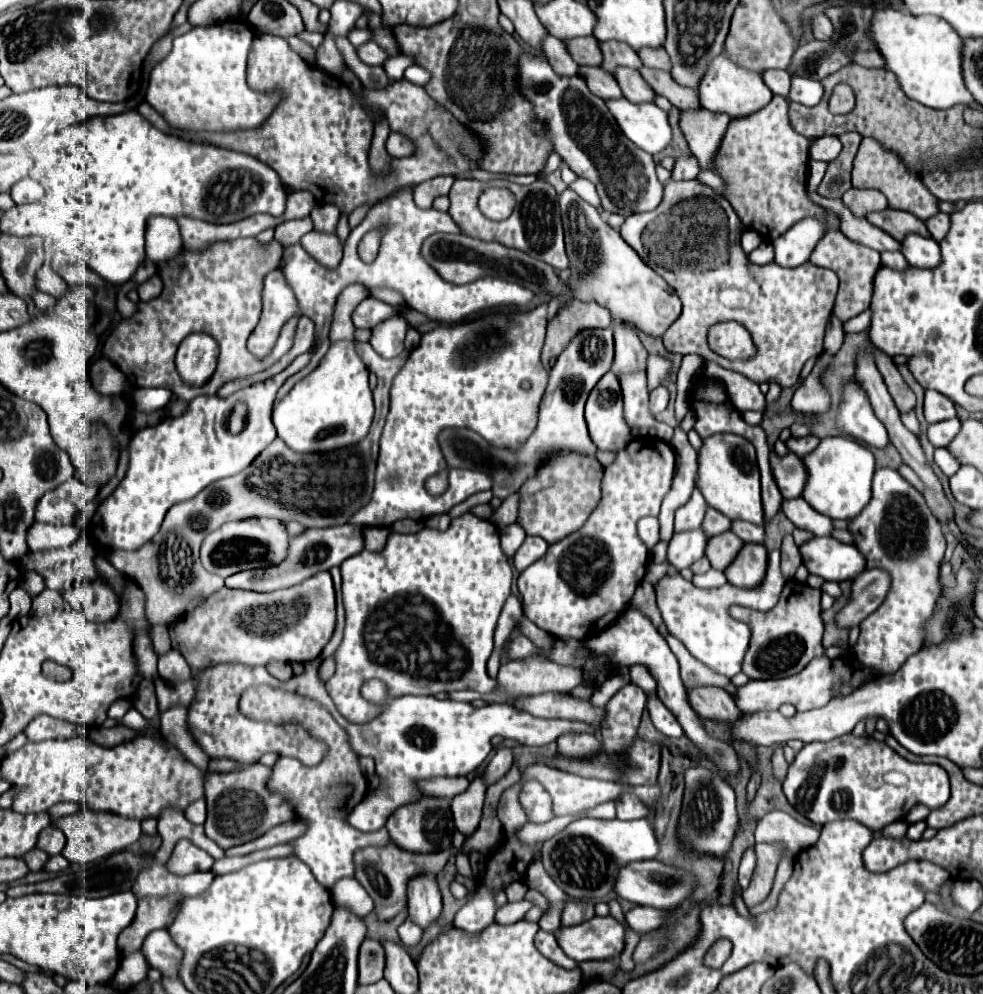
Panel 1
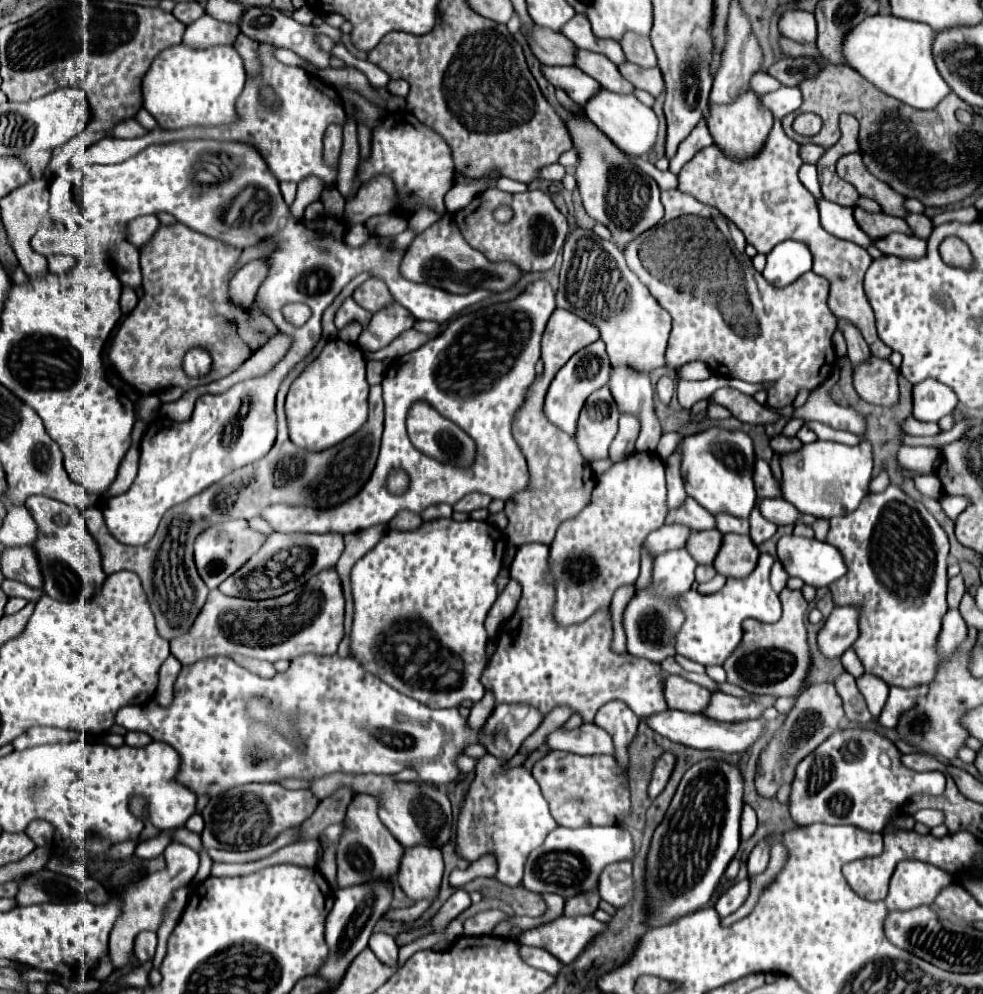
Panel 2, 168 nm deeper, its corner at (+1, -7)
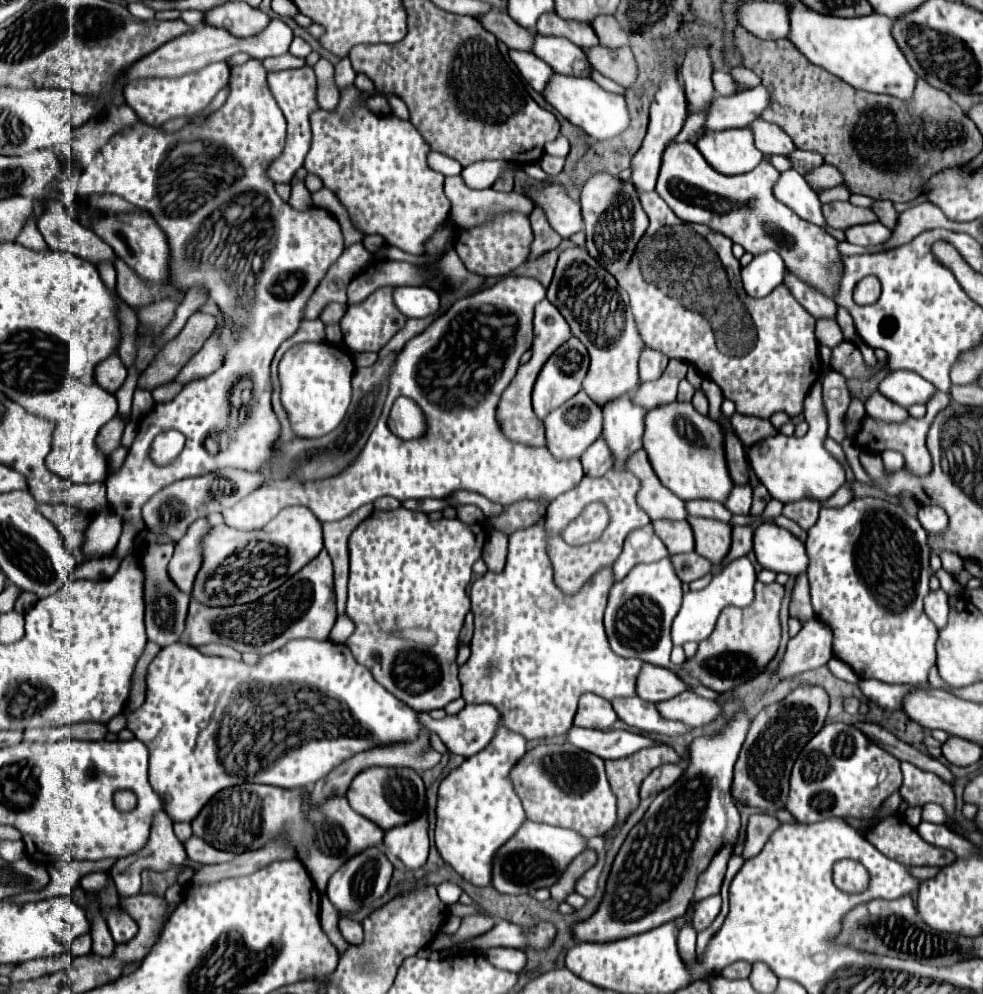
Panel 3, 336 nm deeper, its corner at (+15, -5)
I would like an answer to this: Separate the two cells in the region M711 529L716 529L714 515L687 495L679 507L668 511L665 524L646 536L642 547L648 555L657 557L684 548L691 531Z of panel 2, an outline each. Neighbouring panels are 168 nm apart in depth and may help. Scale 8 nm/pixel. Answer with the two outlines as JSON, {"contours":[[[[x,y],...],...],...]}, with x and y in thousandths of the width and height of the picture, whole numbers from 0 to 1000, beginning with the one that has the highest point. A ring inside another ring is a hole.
{"contours":[[[[700,498],[691,510],[680,514],[677,527],[694,527],[703,534],[728,532],[726,518]]],[[[675,527],[672,531],[661,535],[654,544],[654,553],[659,558],[668,560],[675,555],[696,551],[703,532],[694,527]]]]}

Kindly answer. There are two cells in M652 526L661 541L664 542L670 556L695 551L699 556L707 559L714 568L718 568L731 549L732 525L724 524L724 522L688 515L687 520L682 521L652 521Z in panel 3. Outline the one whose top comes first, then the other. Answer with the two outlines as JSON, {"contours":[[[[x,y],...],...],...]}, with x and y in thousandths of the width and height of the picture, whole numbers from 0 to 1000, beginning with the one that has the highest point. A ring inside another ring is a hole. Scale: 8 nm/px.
{"contours":[[[[700,518],[707,539],[707,555],[730,571],[742,557],[745,547],[745,528],[721,521]]],[[[663,524],[664,532],[675,545],[681,558],[698,557],[707,553],[707,539],[701,524]]]]}

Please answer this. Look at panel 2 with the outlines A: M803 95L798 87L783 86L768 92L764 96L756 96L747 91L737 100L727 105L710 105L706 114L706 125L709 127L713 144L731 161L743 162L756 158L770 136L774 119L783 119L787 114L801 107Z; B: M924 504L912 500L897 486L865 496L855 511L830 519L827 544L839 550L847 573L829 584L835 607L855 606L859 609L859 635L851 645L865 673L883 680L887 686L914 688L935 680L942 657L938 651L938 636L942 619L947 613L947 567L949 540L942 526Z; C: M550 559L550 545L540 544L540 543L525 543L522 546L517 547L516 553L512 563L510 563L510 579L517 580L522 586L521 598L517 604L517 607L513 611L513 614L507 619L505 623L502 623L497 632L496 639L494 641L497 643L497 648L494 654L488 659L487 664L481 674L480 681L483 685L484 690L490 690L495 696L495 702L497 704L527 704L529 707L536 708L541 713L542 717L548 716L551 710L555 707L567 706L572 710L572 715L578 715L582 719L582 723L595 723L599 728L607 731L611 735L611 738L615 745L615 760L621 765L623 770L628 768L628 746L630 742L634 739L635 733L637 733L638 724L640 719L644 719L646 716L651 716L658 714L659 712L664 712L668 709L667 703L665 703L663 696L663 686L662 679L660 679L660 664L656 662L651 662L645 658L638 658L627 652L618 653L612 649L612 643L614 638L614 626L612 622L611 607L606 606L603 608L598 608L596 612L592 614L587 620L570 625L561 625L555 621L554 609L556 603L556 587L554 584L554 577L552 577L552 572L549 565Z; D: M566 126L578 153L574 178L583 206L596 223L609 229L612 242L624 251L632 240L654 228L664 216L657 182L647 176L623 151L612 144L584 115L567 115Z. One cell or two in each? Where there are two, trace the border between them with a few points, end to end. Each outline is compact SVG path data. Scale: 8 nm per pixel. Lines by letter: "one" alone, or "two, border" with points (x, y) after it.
A: two, border (759, 96), (759, 102), (771, 114), (773, 119)
B: one
C: two, border (639, 719), (622, 701), (615, 699), (607, 701), (596, 712), (593, 719), (594, 722)
D: one

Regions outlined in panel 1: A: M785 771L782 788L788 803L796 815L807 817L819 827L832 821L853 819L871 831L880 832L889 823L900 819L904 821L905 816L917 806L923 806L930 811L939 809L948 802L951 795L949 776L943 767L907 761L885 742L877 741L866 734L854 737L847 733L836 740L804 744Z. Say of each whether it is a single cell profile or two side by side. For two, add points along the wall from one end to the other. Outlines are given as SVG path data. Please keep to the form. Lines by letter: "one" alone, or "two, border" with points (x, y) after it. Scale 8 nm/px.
A: one

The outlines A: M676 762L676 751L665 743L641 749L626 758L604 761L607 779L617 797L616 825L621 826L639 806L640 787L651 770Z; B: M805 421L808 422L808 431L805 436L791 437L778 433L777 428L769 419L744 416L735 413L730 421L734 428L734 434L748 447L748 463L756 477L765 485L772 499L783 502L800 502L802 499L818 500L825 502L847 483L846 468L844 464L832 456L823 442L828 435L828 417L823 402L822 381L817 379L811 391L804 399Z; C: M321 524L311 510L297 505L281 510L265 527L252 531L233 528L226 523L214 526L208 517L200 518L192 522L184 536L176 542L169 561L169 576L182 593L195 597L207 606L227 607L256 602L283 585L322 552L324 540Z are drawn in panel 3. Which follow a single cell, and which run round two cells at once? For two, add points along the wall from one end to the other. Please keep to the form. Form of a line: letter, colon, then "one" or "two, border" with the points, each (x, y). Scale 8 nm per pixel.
A: one
B: two, border (778, 433), (757, 441), (749, 448)
C: two, border (214, 526), (201, 543), (203, 558), (192, 586), (191, 595)

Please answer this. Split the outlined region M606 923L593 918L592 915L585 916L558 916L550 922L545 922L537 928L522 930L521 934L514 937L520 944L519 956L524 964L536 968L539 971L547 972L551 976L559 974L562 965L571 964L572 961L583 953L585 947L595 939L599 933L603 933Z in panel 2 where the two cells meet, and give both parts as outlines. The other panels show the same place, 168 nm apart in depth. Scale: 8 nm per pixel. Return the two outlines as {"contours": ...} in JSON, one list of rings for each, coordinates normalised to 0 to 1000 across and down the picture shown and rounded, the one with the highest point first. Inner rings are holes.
{"contours":[[[[568,922],[546,934],[531,936],[523,943],[529,951],[551,954],[565,962],[572,971],[581,970],[595,953],[613,939],[616,929],[595,922]]],[[[529,951],[528,962],[532,965],[533,970],[545,974],[548,977],[556,978],[561,982],[569,980],[572,974],[571,968],[551,954]]]]}

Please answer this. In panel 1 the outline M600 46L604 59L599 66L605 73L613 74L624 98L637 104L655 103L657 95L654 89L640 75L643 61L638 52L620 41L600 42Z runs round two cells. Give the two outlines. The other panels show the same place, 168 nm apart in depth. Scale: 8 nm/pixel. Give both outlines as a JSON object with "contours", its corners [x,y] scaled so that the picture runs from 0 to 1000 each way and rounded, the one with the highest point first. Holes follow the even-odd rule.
{"contours":[[[[631,41],[610,42],[614,55],[612,65],[609,65],[615,73],[625,74],[627,69],[641,68],[646,72],[654,69],[654,61],[649,56],[649,52],[640,48],[638,44]]],[[[630,68],[627,69],[624,76],[627,78],[627,82],[631,85],[635,99],[639,102],[648,105],[666,104],[668,96],[663,87],[659,86],[651,75],[651,72],[646,72],[641,68]]]]}

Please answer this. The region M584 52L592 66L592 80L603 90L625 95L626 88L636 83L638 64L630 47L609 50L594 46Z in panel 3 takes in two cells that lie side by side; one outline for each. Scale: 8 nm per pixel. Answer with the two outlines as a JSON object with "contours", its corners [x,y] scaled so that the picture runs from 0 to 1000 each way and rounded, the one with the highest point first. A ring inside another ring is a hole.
{"contours":[[[[604,46],[594,49],[594,52],[602,69],[611,75],[625,80],[634,89],[641,89],[647,84],[649,64],[641,47],[620,50],[613,46]]],[[[602,69],[602,80],[617,93],[623,93],[630,96],[636,96],[637,94],[637,89],[634,89],[631,85],[628,85],[625,80],[611,75],[611,73],[607,72],[605,69]]]]}

